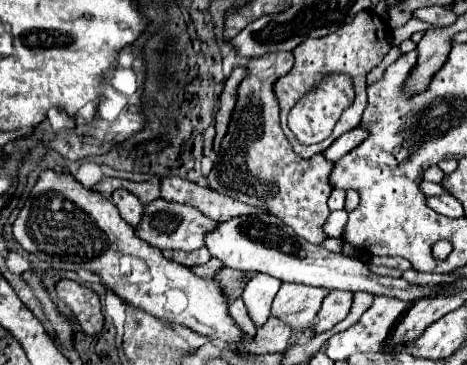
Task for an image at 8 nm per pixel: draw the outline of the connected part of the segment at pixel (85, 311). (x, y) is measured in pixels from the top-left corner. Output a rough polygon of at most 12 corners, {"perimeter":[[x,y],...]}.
{"perimeter":[[72,280],[58,282],[58,298],[72,308],[86,334],[102,332],[100,296]]}

